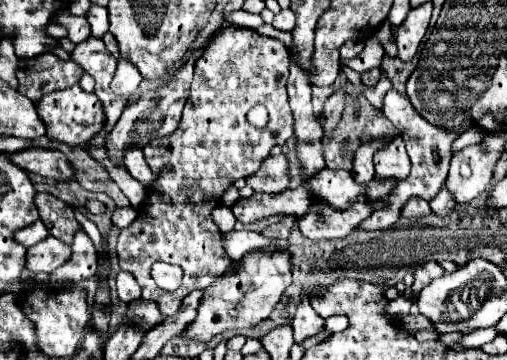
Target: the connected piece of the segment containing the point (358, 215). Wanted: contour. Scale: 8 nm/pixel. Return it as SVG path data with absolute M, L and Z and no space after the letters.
M384 200L366 204L366 208L346 208L338 212L336 208L314 208L304 218L298 220L298 226L304 236L312 240L330 240L350 234L360 222L364 222L376 208L382 208Z

